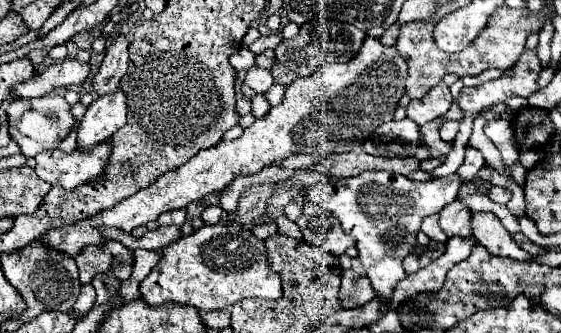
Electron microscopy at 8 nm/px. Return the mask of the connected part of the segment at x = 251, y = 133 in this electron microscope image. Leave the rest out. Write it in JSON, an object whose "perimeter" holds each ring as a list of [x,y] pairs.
{"perimeter":[[[366,37],[358,55],[348,63],[326,63],[318,67],[316,73],[294,79],[286,87],[284,101],[272,107],[264,117],[256,119],[254,125],[244,129],[242,137],[198,151],[198,155],[194,155],[182,167],[166,171],[166,175],[160,175],[150,187],[138,191],[122,203],[104,209],[100,215],[92,215],[80,223],[48,231],[44,237],[38,237],[38,241],[46,243],[58,253],[76,257],[82,247],[104,245],[106,237],[100,233],[100,225],[118,227],[124,233],[130,233],[138,225],[156,221],[158,215],[166,211],[184,209],[192,201],[202,199],[206,193],[224,189],[236,177],[254,175],[262,167],[282,161],[290,155],[348,153],[356,145],[362,145],[362,141],[366,141],[382,123],[392,121],[398,101],[404,95],[406,71],[408,67],[400,59],[396,47],[386,47],[378,39]]]}

